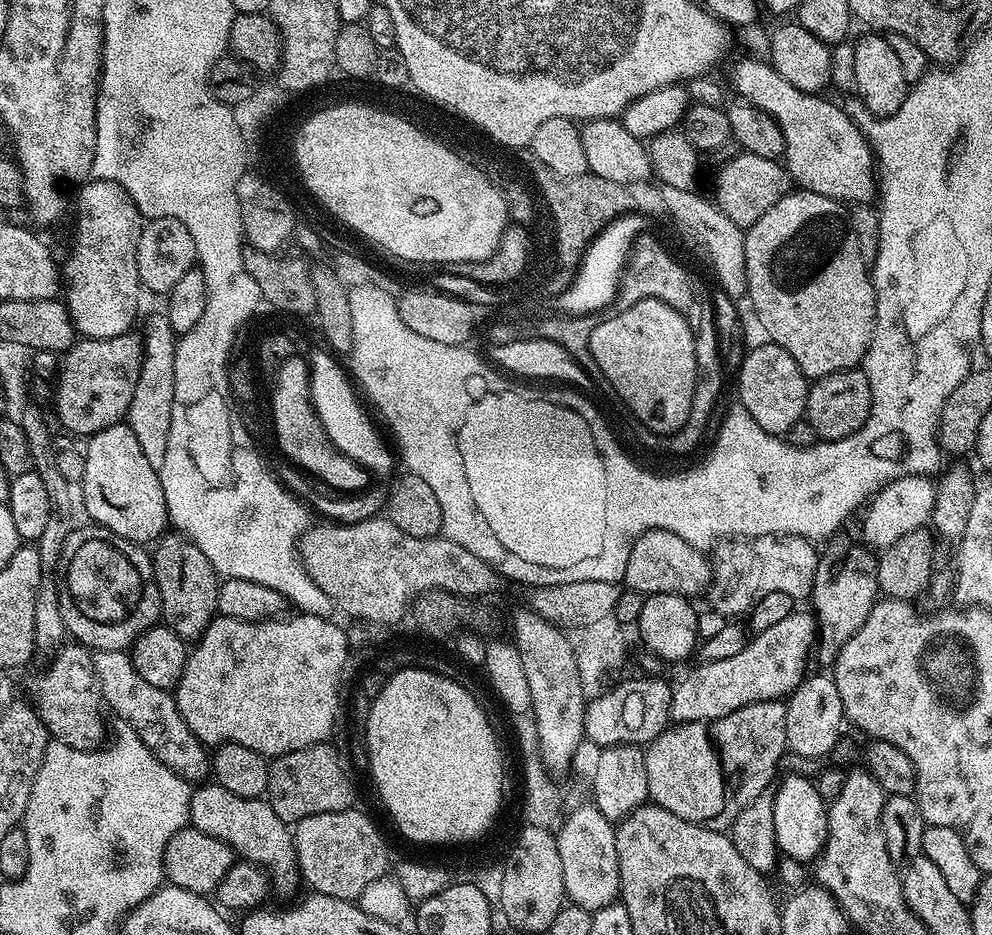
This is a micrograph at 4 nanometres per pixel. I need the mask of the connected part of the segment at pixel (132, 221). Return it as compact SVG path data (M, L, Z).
M92 178L79 192L80 201L74 204L76 241L68 261L62 264L66 292L68 288L68 316L81 337L90 340L118 338L118 334L133 331L132 323L140 312L142 285L136 251L142 217L130 194L115 182Z

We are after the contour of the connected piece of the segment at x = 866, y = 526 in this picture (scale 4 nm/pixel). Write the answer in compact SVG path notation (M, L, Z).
M903 476L890 481L872 493L867 503L863 505L859 513L859 516L861 515L859 539L872 550L888 548L894 542L898 542L898 538L925 527L931 521L935 497L936 485L927 476Z

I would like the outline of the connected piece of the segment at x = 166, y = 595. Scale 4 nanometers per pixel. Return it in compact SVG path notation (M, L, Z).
M165 534L160 537L155 548L152 569L160 591L163 623L185 642L195 642L217 615L216 603L221 577L214 570L210 558L206 558L206 554L202 554L202 550L198 550L198 546L183 534Z

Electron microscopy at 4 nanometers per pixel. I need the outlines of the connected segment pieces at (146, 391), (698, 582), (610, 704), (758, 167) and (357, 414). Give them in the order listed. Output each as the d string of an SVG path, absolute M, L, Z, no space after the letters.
M160 311L150 315L142 331L144 354L142 370L139 372L138 385L134 398L128 408L127 421L134 430L142 454L149 459L149 465L159 471L166 458L167 443L170 436L170 416L173 414L174 396L174 354L176 353L177 333L170 326L167 313Z
M652 529L642 533L633 542L626 570L622 579L627 591L640 592L645 598L654 594L678 594L696 598L712 582L712 566L709 557L701 549L684 541L669 530Z
M648 676L645 680L624 680L601 696L587 701L584 709L584 734L596 743L597 749L613 748L619 744L647 746L665 732L672 720L673 685Z
M737 151L737 156L732 156L720 168L716 176L716 196L714 203L716 207L730 218L739 228L749 229L774 202L778 202L789 192L793 191L794 185L788 169L784 167L779 159L760 158L756 154Z
M321 349L308 354L309 372L311 374L310 394L312 404L315 406L316 413L327 432L327 436L347 457L368 469L373 477L388 477L394 468L394 462L396 463L393 451L391 454L360 404L354 392L355 387L349 380L345 367L343 370L336 362L337 357L333 353L330 353L327 349Z

